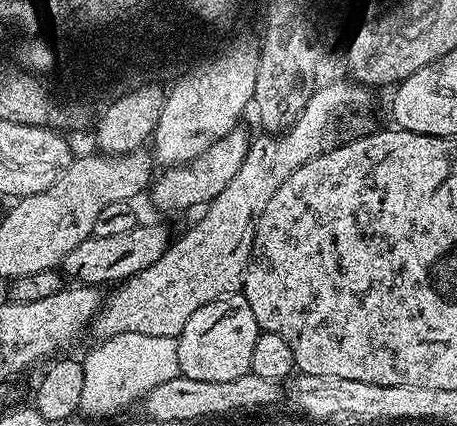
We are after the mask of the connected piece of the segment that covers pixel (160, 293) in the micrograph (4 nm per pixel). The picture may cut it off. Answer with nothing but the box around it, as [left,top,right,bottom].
[94,79,369,338]

